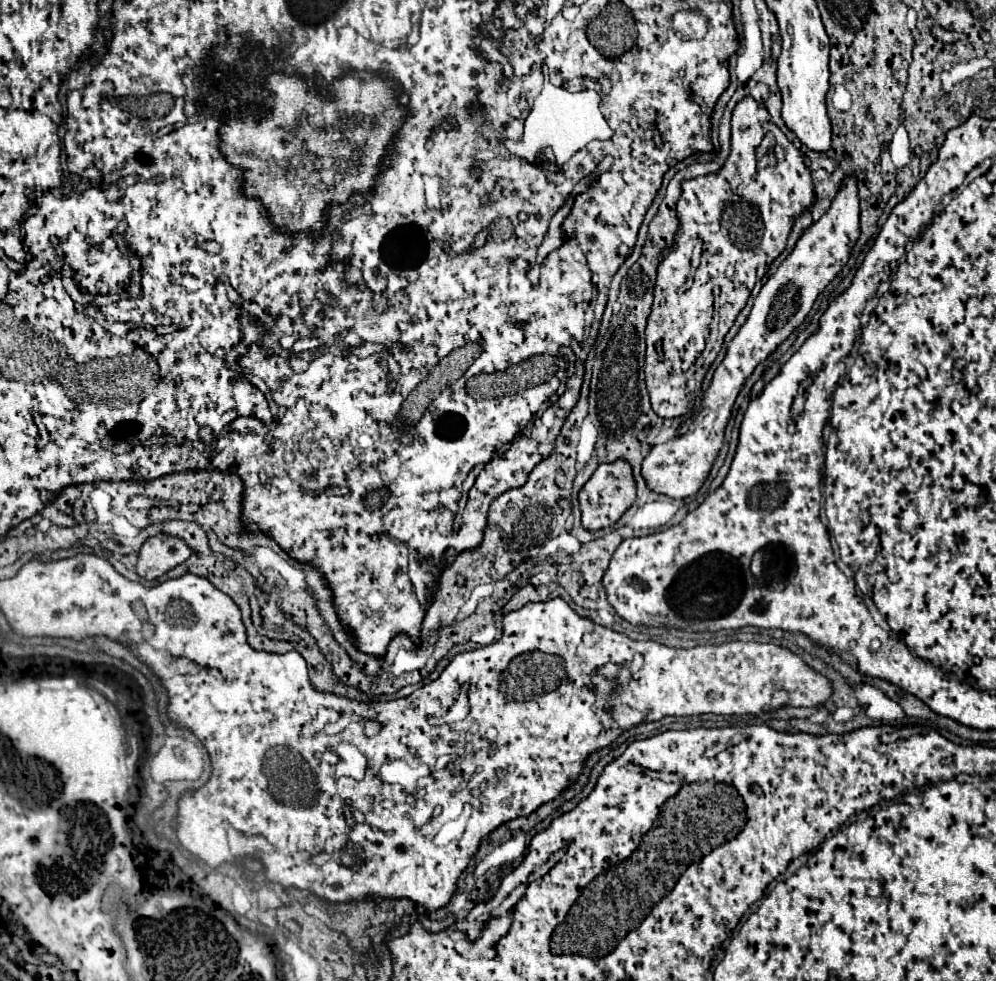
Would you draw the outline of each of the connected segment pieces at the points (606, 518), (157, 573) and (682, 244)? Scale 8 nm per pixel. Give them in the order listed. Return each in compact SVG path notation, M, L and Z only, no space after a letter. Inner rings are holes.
M616 459L614 463L600 463L590 481L580 489L578 501L582 511L582 525L586 529L604 529L614 525L624 511L634 503L637 498L636 483L632 475L632 468L626 459Z
M154 535L140 549L136 573L148 581L156 581L188 557L190 549L184 541L168 535Z
M744 97L732 111L732 151L726 165L714 175L684 181L678 201L678 241L658 267L654 305L646 327L646 385L658 417L688 413L708 367L722 347L724 335L744 309L754 283L764 277L770 263L786 249L794 219L814 203L812 177L800 151L772 123L764 105ZM696 249L700 251L700 261L692 257Z

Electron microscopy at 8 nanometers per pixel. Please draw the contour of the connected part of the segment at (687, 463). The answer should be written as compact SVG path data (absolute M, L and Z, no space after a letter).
M846 179L844 187L836 195L826 215L804 231L794 251L782 261L778 271L762 285L746 323L728 343L726 357L714 371L712 383L702 399L700 411L676 429L676 437L662 445L654 445L648 457L644 459L642 475L652 491L664 493L672 499L684 499L694 495L704 485L712 469L712 463L724 443L724 429L742 385L754 373L754 369L762 361L766 361L768 355L774 353L776 347L794 333L794 329L798 329L804 323L818 295L848 263L850 251L856 245L858 237L860 207L856 183L854 179Z

